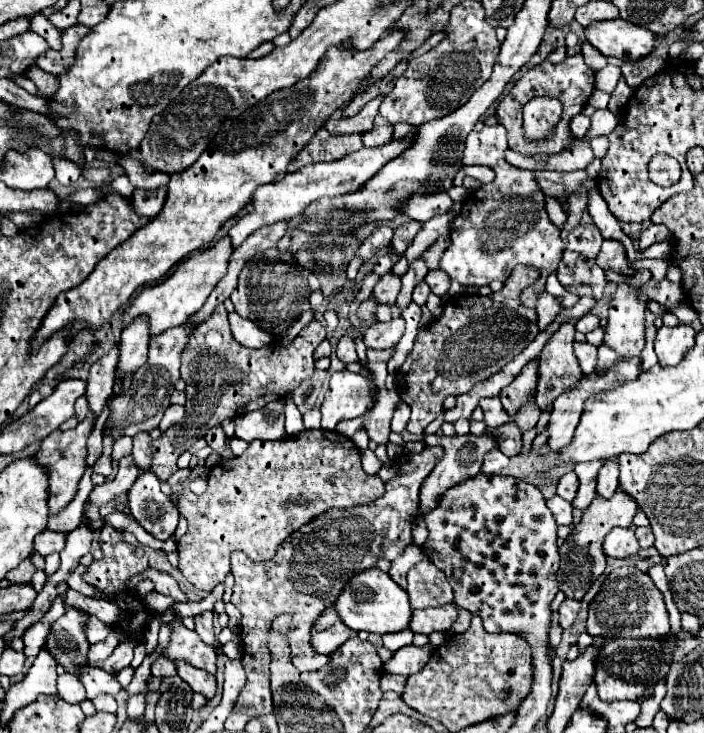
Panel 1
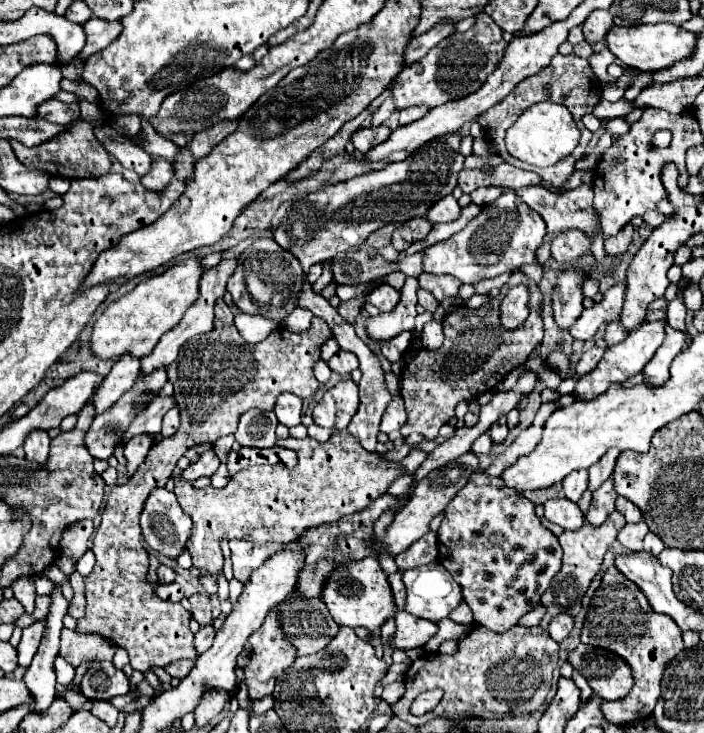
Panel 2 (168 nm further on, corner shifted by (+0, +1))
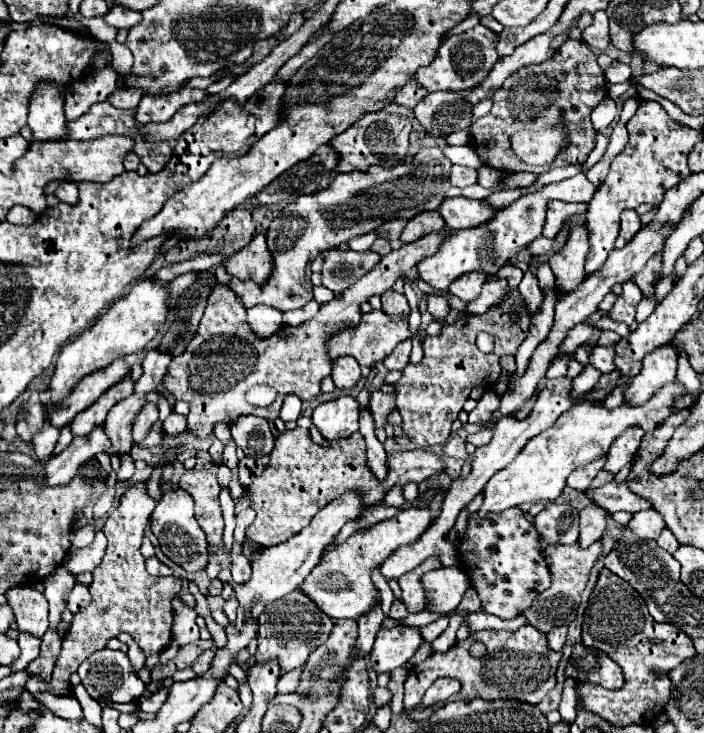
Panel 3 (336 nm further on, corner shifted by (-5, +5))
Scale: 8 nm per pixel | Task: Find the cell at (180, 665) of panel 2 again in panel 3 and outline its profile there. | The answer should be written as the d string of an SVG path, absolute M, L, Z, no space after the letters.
M211 649L211 651L205 651L203 655L199 655L199 657L197 657L197 661L191 665L191 669L193 669L197 675L205 673L205 671L209 669L209 663L211 663L211 659L213 659L213 649Z

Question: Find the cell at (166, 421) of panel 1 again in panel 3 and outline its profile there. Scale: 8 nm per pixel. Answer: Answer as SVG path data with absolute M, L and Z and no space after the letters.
M171 411L171 415L163 421L163 431L169 435L177 435L177 433L185 431L185 425L187 425L187 417Z

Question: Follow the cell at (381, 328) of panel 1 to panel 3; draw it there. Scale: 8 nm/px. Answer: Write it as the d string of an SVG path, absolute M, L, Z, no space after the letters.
M405 339L401 341L391 355L385 357L385 367L391 371L391 369L403 369L407 363L409 363L409 353L411 353L411 339Z

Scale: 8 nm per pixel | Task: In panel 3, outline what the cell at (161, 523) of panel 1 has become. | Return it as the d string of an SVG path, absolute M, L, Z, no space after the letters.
M169 489L159 499L153 515L151 515L151 531L159 539L163 553L173 561L179 563L185 571L193 573L205 569L207 565L207 541L205 533L201 531L195 515L193 515L193 499L183 489Z

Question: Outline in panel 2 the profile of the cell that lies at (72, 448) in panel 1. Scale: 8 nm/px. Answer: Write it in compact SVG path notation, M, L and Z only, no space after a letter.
M32 431L32 435L28 435L28 439L24 441L24 453L28 461L44 465L48 461L48 451L50 451L50 437L46 431Z

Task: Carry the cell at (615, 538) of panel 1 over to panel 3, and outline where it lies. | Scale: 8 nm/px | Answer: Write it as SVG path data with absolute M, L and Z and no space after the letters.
M647 509L647 511L639 511L631 517L629 529L641 539L657 539L657 535L665 529L665 521L661 519L661 515L655 509Z

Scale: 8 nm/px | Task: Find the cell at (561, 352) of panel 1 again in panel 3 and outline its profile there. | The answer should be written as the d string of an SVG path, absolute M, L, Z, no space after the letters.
M573 227L567 245L551 255L549 265L555 275L555 289L563 295L575 291L585 281L585 255L589 253L587 229Z

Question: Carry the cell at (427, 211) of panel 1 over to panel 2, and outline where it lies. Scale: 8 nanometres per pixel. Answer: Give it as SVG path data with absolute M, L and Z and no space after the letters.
M448 195L430 207L426 217L430 223L450 223L450 221L456 221L456 217L460 217L460 211L462 209L458 201L452 195Z

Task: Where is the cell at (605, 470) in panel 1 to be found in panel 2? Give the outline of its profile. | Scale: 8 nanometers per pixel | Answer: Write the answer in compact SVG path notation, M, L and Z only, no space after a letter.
M612 479L604 481L600 489L596 489L592 493L592 503L590 503L590 509L586 511L586 521L592 525L592 527L598 527L600 523L604 523L604 519L614 511L614 501L616 501L616 491L614 491L614 483Z

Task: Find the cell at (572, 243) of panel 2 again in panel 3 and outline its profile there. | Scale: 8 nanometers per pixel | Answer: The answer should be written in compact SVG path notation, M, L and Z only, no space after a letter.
M541 237L541 239L535 239L535 241L533 241L529 247L531 247L531 253L533 253L533 255L547 255L547 253L551 253L553 239Z

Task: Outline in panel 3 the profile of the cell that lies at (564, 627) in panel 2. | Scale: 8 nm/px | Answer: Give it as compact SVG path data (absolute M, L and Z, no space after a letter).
M561 625L561 627L553 627L553 631L547 633L547 639L549 639L549 647L553 651L561 651L561 647L565 645L565 637L567 637L567 627Z

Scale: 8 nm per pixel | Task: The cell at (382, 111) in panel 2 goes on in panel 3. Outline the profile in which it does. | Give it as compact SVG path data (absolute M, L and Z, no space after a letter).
M409 81L407 85L403 85L397 95L395 95L395 103L403 105L403 107L415 107L419 103L421 97L425 97L427 91L421 91L421 87L417 87L417 83Z

